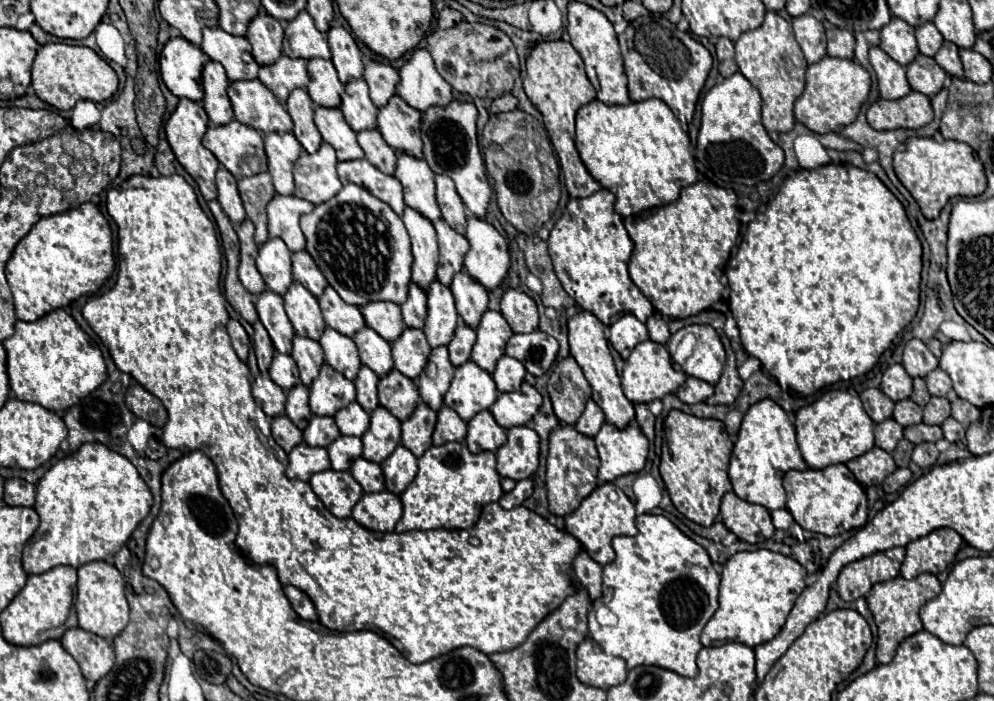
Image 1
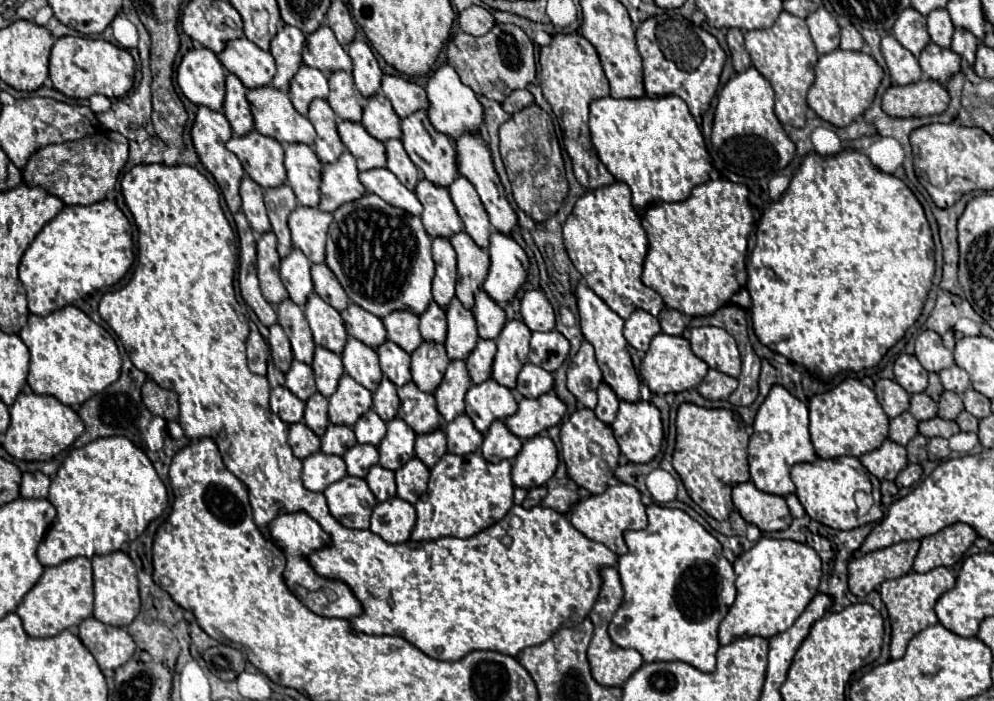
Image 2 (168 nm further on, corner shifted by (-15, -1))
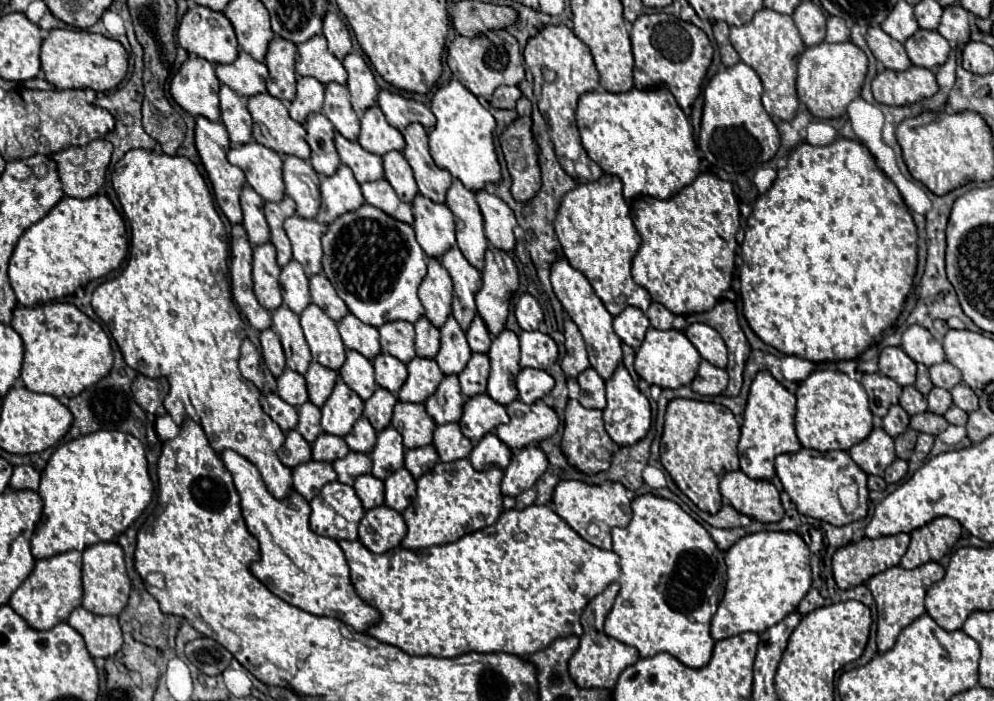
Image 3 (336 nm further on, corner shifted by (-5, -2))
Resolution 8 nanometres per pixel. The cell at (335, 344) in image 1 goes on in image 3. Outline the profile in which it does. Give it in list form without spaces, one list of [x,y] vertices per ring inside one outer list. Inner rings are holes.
[[[347,350],[347,360],[343,364],[343,368],[339,370],[343,382],[357,392],[363,400],[371,398],[371,394],[375,392],[377,384],[375,384],[375,376],[373,376],[373,366],[371,362],[361,356],[355,350]]]

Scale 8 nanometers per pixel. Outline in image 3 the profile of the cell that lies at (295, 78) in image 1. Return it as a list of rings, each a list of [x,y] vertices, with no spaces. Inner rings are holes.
[[[299,76],[297,78],[297,96],[289,104],[289,114],[293,120],[299,124],[307,122],[309,114],[321,112],[323,106],[323,84],[315,78],[309,76]]]

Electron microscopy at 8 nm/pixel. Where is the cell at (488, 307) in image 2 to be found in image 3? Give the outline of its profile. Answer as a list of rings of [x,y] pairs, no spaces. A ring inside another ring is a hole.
[[[477,316],[471,324],[471,328],[467,330],[467,342],[471,346],[473,352],[477,354],[487,354],[489,352],[489,346],[491,346],[491,334],[485,326],[485,322]]]

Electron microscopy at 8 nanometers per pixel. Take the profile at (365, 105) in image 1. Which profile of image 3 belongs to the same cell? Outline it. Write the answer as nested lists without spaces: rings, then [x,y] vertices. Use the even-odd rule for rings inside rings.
[[[373,106],[361,118],[359,144],[367,152],[383,156],[391,150],[403,150],[405,138],[397,128],[389,126],[389,122],[385,120],[385,114],[381,114],[381,108]]]

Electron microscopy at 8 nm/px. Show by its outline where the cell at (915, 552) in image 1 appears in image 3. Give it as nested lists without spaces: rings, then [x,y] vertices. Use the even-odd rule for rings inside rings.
[[[939,516],[929,524],[911,532],[911,544],[903,554],[899,566],[917,568],[925,562],[937,562],[953,550],[961,536],[961,524],[953,518]]]

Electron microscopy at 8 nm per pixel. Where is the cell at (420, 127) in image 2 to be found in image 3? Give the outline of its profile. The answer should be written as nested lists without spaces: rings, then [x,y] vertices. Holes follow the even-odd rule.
[[[409,124],[403,130],[403,138],[407,142],[403,154],[413,168],[419,192],[433,202],[445,204],[447,190],[449,190],[453,178],[451,178],[451,174],[445,174],[445,170],[437,170],[437,166],[433,166],[433,158],[429,154],[429,146],[427,146],[427,142],[429,142],[427,130],[421,124]]]

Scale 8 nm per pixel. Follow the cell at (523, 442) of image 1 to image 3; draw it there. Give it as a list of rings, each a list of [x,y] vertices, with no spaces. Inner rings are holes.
[[[527,446],[523,450],[517,450],[511,458],[511,464],[505,468],[501,492],[515,498],[523,490],[531,488],[545,470],[547,458],[539,446]]]

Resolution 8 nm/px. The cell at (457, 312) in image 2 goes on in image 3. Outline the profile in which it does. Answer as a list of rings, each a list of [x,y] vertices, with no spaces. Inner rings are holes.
[[[453,316],[447,318],[445,326],[441,328],[441,350],[437,354],[437,364],[445,376],[459,374],[471,358],[471,348],[467,344],[465,332],[457,326]]]

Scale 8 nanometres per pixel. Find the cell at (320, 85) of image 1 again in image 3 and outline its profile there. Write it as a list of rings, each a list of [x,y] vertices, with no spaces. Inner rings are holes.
[[[331,82],[325,86],[325,104],[323,114],[333,122],[335,130],[351,142],[359,138],[359,118],[349,102],[347,86]]]

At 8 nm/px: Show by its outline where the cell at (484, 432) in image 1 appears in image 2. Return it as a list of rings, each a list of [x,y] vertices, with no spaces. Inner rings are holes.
[[[493,421],[489,431],[485,433],[481,453],[487,461],[499,463],[503,459],[513,459],[521,449],[521,439],[513,435],[503,421]]]

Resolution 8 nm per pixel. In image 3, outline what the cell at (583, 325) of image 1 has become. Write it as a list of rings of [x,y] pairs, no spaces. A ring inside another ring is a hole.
[[[559,258],[551,264],[551,284],[553,284],[553,292],[559,298],[559,302],[563,304],[567,316],[579,326],[585,344],[587,344],[587,352],[589,352],[589,362],[591,366],[599,372],[599,376],[603,380],[611,378],[613,370],[619,366],[621,362],[621,338],[615,334],[611,322],[613,316],[607,312],[607,308],[603,306],[603,302],[599,300],[599,296],[595,294],[593,286],[589,284],[589,280],[585,278],[583,272],[575,270],[567,258]]]

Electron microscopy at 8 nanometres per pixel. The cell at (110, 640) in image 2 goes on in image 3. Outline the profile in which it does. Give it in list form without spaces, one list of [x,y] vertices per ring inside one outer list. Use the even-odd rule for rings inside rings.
[[[79,606],[71,612],[67,624],[83,636],[87,650],[93,658],[113,656],[123,644],[121,628],[115,616],[97,616]]]

